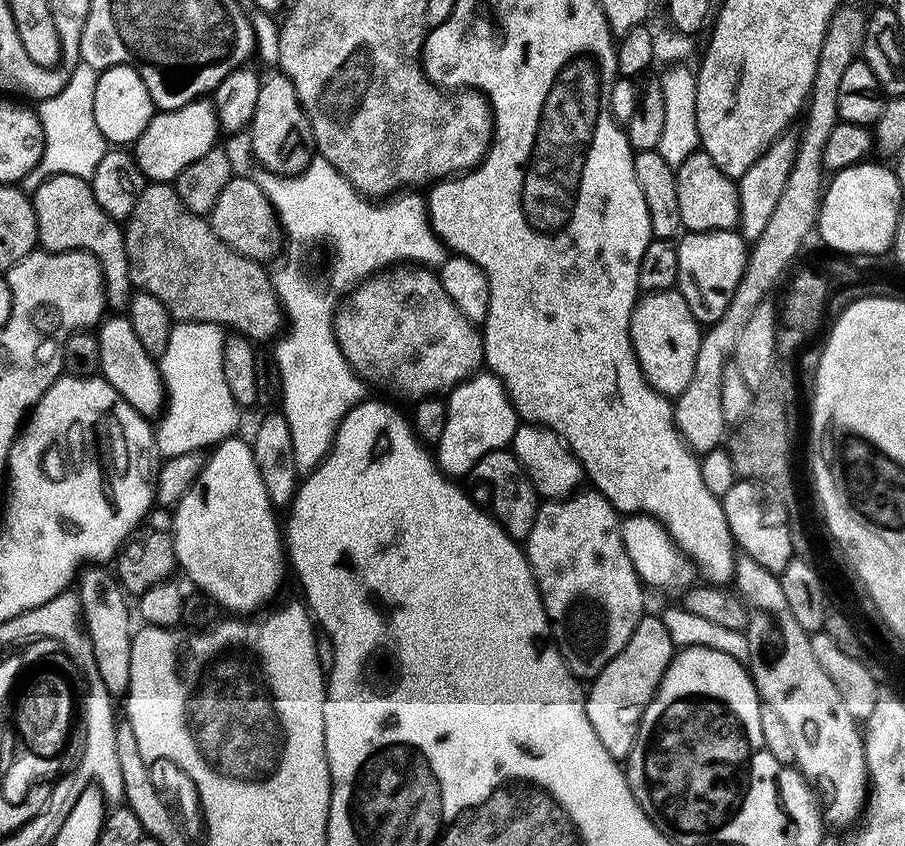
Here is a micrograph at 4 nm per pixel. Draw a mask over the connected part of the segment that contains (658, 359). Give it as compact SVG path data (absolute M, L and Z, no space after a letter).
M679 290L650 292L637 299L630 318L634 354L646 382L663 396L675 398L686 390L686 386L690 386L701 335L701 325L697 324L690 306L686 306L686 298Z

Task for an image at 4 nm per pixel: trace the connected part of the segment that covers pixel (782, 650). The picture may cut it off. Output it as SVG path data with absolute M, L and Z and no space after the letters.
M740 554L736 557L735 584L735 591L750 609L746 629L749 640L746 667L756 686L756 692L763 703L774 706L775 712L782 717L782 723L790 730L794 738L795 767L806 781L814 785L822 805L823 819L836 828L844 828L852 823L855 825L865 811L870 791L868 767L864 757L864 738L858 721L847 712L846 706L842 706L842 697L839 696L834 682L830 682L830 674L826 674L826 670L822 670L818 663L818 658L814 658L814 650L810 650L811 635L804 632L802 626L798 626L794 614L790 614L786 594L782 594L779 575L766 570L766 566L758 566L754 558Z

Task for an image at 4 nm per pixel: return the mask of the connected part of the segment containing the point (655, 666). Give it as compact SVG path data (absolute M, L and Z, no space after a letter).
M646 614L638 622L634 634L630 634L622 651L587 685L584 698L586 718L590 718L594 734L598 734L598 742L606 746L616 761L627 761L631 754L640 733L640 719L660 687L660 679L666 674L673 655L674 645L661 617Z

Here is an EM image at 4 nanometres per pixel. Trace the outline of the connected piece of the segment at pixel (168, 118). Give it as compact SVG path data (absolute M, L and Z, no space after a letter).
M204 98L192 100L174 111L157 111L134 145L136 165L149 181L175 181L176 175L186 170L190 162L202 158L202 154L217 147L216 132L220 131L220 124L216 121L216 110L212 107L211 101Z

